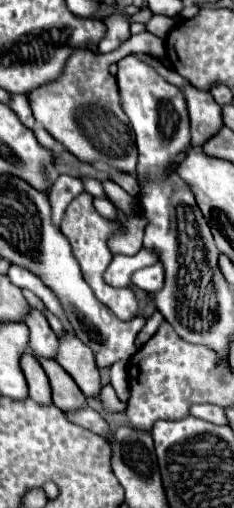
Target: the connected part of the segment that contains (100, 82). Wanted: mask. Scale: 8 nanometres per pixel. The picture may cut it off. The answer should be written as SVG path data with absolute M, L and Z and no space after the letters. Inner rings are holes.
M141 32L131 36L123 46L109 54L95 54L85 48L73 50L69 62L65 62L61 78L47 82L47 86L33 88L27 92L35 120L73 156L83 162L105 162L119 172L135 174L137 166L137 146L133 142L133 130L125 112L121 110L121 98L117 98L117 82L109 74L109 66L119 62L129 54L143 52L151 56L165 56L165 44L161 38ZM85 108L85 112L83 112ZM113 124L113 126L111 126ZM113 132L113 138L111 138Z

